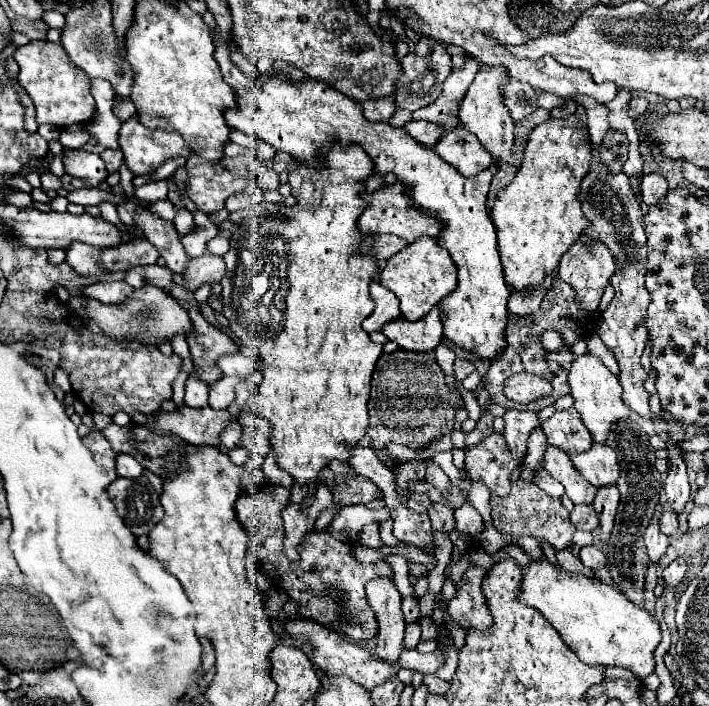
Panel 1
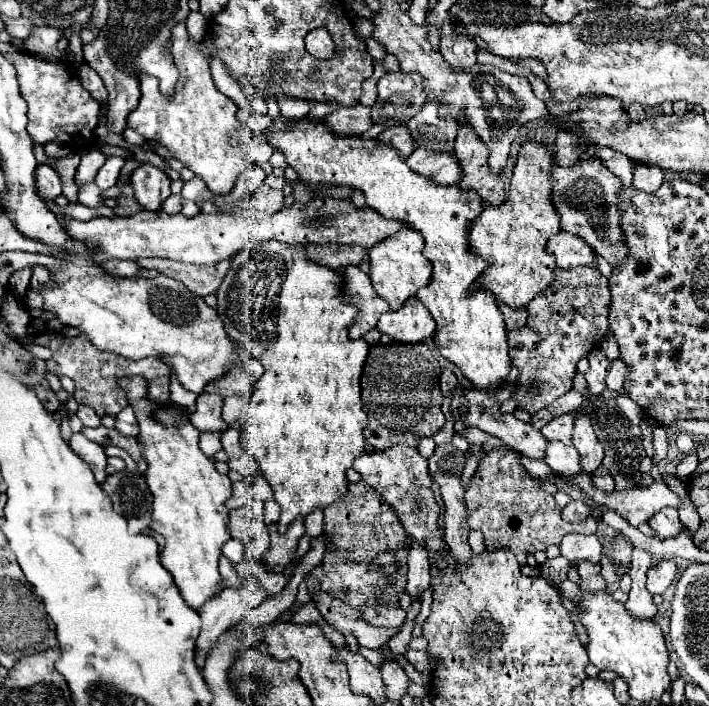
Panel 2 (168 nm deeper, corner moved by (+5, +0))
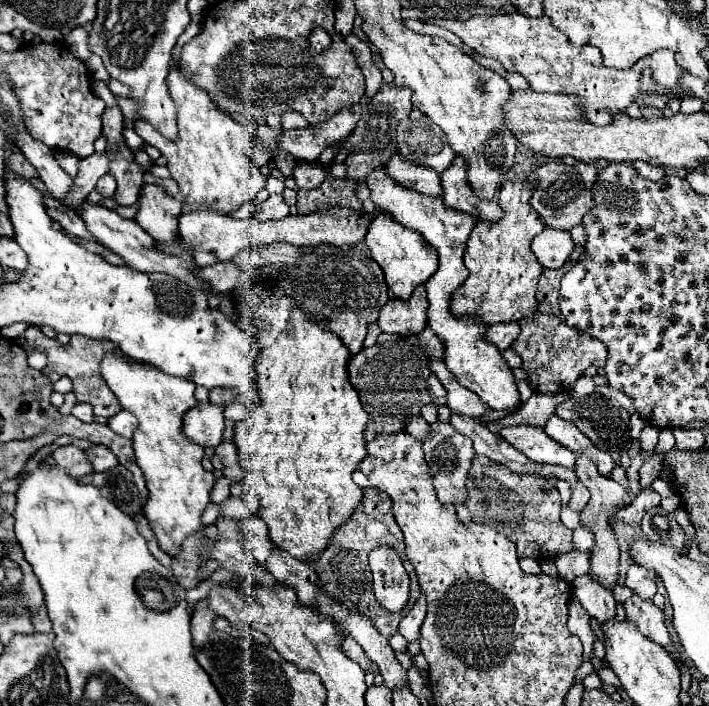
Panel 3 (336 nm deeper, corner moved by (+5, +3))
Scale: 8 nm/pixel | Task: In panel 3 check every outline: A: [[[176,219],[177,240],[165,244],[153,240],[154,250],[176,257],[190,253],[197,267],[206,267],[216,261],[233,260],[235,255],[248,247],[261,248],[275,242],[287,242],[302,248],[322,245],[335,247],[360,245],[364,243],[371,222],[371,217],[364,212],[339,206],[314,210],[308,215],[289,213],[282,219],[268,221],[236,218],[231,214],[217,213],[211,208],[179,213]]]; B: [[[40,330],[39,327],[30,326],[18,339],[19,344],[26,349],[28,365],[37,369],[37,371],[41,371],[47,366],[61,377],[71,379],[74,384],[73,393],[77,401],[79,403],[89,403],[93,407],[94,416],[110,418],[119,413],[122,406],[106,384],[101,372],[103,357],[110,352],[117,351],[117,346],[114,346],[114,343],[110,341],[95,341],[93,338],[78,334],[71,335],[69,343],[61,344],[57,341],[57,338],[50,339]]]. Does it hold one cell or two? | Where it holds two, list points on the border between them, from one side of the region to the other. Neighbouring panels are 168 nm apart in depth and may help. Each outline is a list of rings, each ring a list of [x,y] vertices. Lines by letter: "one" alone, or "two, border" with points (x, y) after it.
A: one
B: two, border (26, 349), (29, 347), (39, 348), (45, 354), (47, 365)

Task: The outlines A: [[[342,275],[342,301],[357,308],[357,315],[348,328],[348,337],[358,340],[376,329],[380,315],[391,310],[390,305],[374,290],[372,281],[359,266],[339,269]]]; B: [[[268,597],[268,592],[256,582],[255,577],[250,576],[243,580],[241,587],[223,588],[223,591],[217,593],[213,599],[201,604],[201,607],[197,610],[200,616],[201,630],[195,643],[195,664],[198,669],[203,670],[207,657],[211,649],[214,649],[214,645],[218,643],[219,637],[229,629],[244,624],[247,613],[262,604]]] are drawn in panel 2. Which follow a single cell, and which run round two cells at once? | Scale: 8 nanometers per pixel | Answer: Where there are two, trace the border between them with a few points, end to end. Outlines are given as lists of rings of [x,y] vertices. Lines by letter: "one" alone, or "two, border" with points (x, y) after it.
A: one
B: one

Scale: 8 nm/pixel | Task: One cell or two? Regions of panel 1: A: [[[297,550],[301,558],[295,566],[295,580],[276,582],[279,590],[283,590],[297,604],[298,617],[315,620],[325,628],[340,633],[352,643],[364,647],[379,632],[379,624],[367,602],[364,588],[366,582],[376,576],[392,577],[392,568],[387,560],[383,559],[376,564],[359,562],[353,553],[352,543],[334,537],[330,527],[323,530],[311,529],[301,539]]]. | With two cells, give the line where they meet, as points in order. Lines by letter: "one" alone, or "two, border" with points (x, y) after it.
A: one

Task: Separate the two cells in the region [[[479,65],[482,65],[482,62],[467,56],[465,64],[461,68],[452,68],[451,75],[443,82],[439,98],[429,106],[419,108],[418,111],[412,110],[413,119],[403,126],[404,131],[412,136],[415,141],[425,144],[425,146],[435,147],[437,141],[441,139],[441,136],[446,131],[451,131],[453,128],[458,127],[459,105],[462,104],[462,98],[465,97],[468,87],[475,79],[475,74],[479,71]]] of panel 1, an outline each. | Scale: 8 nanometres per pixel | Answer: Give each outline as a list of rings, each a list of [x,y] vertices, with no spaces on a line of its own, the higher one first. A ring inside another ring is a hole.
[[[467,56],[461,68],[452,68],[451,75],[443,82],[439,98],[418,111],[412,110],[413,119],[439,124],[445,132],[458,127],[459,105],[475,79],[479,65],[482,62]]]
[[[415,119],[407,122],[403,128],[408,135],[412,136],[412,139],[421,144],[425,144],[425,146],[431,147],[435,147],[437,141],[441,139],[441,136],[445,133],[439,124]]]

